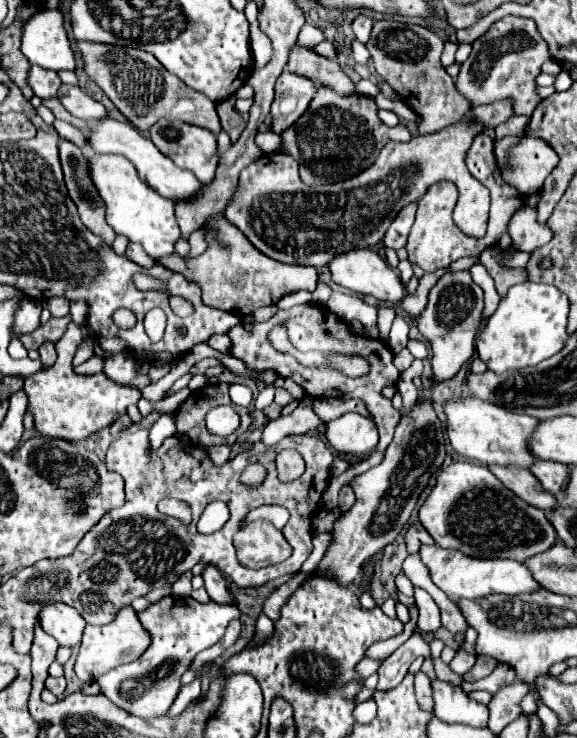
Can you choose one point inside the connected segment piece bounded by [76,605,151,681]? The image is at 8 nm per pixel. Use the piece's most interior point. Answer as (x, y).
(103, 648)

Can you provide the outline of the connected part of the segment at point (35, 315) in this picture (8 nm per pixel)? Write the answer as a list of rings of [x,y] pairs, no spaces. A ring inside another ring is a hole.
[[[22,299],[20,307],[16,307],[16,315],[12,321],[12,333],[18,337],[20,333],[30,333],[40,325],[40,311],[42,305],[36,299]]]

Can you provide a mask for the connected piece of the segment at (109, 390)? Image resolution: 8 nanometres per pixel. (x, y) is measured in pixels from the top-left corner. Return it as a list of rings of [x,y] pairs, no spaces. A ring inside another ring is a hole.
[[[70,323],[62,339],[56,343],[58,361],[32,377],[24,379],[24,391],[28,395],[28,413],[34,417],[34,427],[48,437],[58,439],[84,439],[102,427],[112,425],[118,417],[126,413],[130,403],[138,403],[140,391],[130,387],[120,387],[106,379],[106,375],[76,375],[72,371],[70,359],[82,341],[82,331],[76,323]]]

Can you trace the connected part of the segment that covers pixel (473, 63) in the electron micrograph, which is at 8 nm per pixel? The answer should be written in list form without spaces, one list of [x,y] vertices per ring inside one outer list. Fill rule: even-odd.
[[[504,17],[496,21],[484,35],[472,43],[470,57],[460,65],[456,89],[476,107],[488,105],[500,99],[510,99],[512,109],[518,115],[530,115],[542,101],[536,89],[536,77],[541,67],[550,59],[548,43],[544,43],[536,23],[524,17]]]

